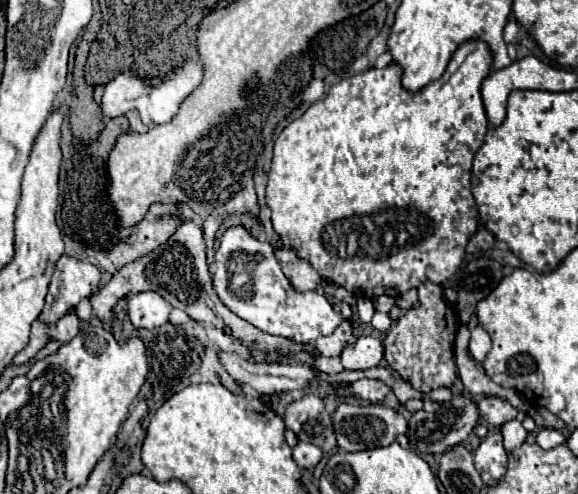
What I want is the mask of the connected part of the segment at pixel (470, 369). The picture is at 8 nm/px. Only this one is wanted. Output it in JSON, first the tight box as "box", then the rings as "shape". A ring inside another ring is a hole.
{"box":[455,325,531,412],"shape":[[[463,325],[457,331],[455,337],[455,361],[457,361],[457,371],[459,377],[465,385],[467,391],[471,391],[473,395],[493,395],[503,399],[507,399],[519,411],[527,412],[531,406],[528,401],[525,401],[523,396],[514,389],[506,389],[495,385],[485,371],[469,357],[467,353],[467,343],[469,343],[469,329],[467,325]]]}

